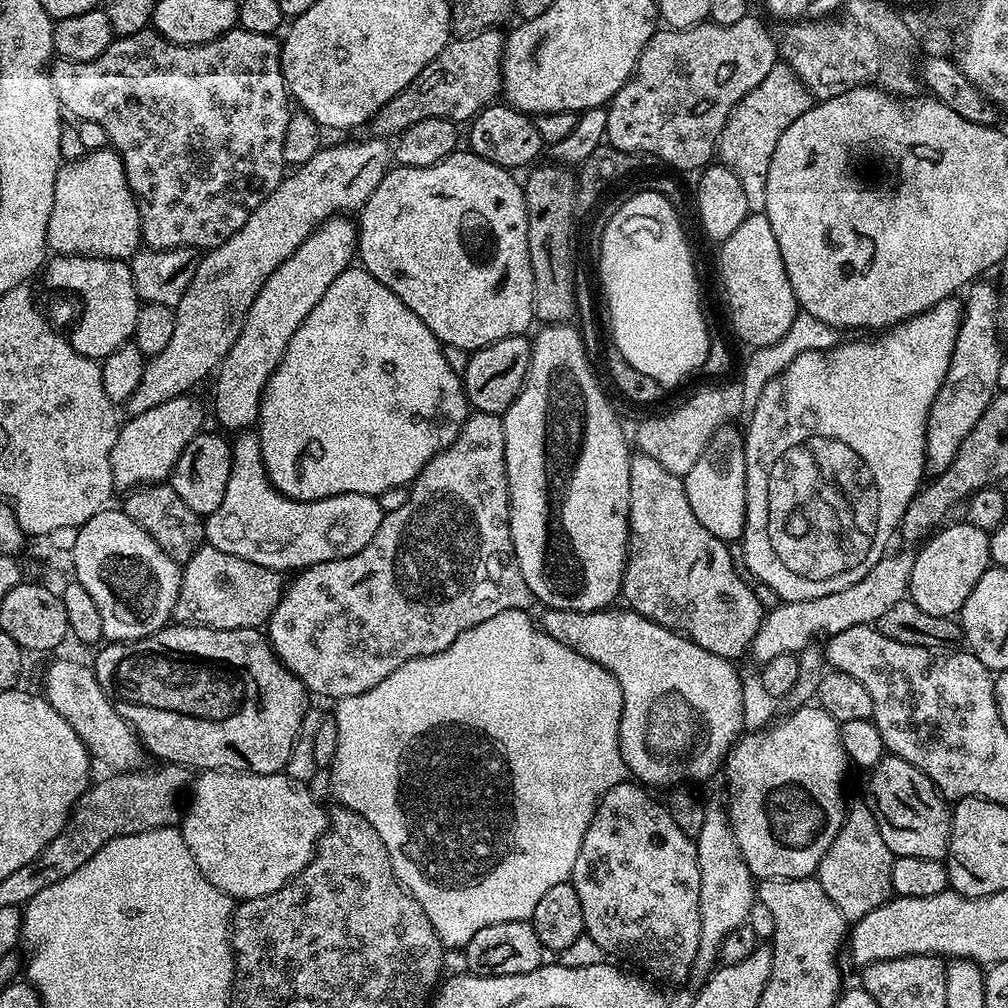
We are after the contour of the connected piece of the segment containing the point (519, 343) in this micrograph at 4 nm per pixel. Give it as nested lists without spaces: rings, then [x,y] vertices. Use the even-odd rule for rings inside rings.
[[[527,335],[502,338],[485,348],[475,349],[469,355],[468,365],[462,373],[464,393],[469,405],[478,412],[495,416],[503,414],[522,390],[531,357],[532,340]]]

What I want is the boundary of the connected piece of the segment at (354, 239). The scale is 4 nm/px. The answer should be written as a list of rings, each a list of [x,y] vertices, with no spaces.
[[[341,214],[319,224],[306,242],[302,242],[302,246],[298,246],[298,250],[294,250],[294,254],[290,254],[290,258],[286,258],[270,278],[266,278],[262,290],[258,290],[258,298],[254,298],[250,310],[244,315],[242,330],[234,346],[230,346],[214,376],[212,408],[225,433],[251,429],[259,421],[264,387],[282,362],[282,354],[286,354],[294,330],[298,330],[310,310],[318,306],[322,294],[330,290],[330,282],[353,263],[358,252],[358,228],[348,220],[351,219]]]

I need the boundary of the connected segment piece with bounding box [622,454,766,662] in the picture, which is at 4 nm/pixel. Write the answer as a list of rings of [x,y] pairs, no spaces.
[[[636,454],[632,456],[632,461],[630,462],[630,510],[628,511],[628,530],[629,530],[629,538],[628,538],[628,565],[624,568],[624,586],[622,589],[622,600],[625,600],[627,607],[631,609],[633,612],[637,612],[638,614],[642,614],[646,618],[650,618],[656,624],[661,624],[662,627],[670,629],[672,632],[678,633],[679,636],[684,636],[687,640],[692,640],[698,646],[702,646],[702,650],[710,650],[710,654],[718,654],[722,658],[726,658],[727,660],[736,662],[739,661],[739,656],[749,651],[752,647],[752,643],[754,642],[754,638],[758,634],[758,630],[760,629],[761,622],[764,621],[764,613],[766,611],[765,605],[760,605],[760,600],[756,597],[756,592],[751,588],[753,585],[749,583],[747,579],[742,575],[741,569],[738,567],[736,569],[736,564],[732,561],[732,556],[728,553],[729,545],[725,543],[725,541],[718,539],[714,534],[710,534],[710,530],[706,530],[706,526],[702,526],[702,522],[698,522],[698,518],[694,518],[694,510],[690,510],[690,502],[686,498],[686,490],[684,489],[684,482],[681,477],[674,475],[670,470],[666,470],[666,466],[662,466],[659,462],[654,462],[654,458],[650,458],[649,456],[643,454]]]

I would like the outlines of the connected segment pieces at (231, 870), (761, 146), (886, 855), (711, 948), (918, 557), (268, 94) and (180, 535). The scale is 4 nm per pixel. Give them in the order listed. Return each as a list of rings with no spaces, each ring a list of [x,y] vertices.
[[[204,770],[197,776],[200,777],[197,780],[195,777],[191,785],[179,829],[186,846],[190,846],[190,854],[194,854],[194,862],[198,862],[198,870],[202,870],[205,878],[218,886],[218,890],[236,902],[274,894],[274,890],[289,884],[312,861],[316,843],[328,828],[329,813],[326,808],[324,812],[323,806],[304,789],[307,787],[297,787],[287,775],[278,772],[252,774]]]
[[[777,66],[734,106],[730,118],[720,135],[718,160],[724,164],[742,182],[742,190],[746,193],[749,212],[763,212],[766,206],[766,174],[770,170],[770,158],[774,158],[774,146],[778,146],[778,138],[786,134],[786,129],[806,110],[812,107],[814,98],[806,90],[802,81],[797,80],[787,67]]]
[[[867,803],[856,804],[853,808],[851,805],[844,813],[844,821],[834,842],[830,842],[830,850],[826,850],[822,858],[818,873],[822,890],[826,890],[826,898],[838,906],[845,921],[860,920],[870,914],[870,910],[878,910],[878,906],[890,899],[893,895],[890,882],[893,859],[871,807]]]
[[[723,803],[707,805],[702,830],[696,835],[695,841],[700,871],[700,941],[692,971],[697,977],[700,975],[700,978],[704,978],[713,971],[720,954],[720,943],[726,934],[748,923],[748,915],[758,892],[754,887],[752,872],[738,850],[732,823],[728,821]]]
[[[967,522],[946,527],[941,527],[919,545],[920,552],[917,551],[914,555],[914,570],[910,570],[908,595],[918,610],[952,618],[959,613],[966,598],[970,598],[970,590],[978,586],[978,578],[986,574],[992,559],[989,533],[978,530],[978,526]]]
[[[239,26],[222,34],[209,44],[175,44],[165,36],[159,36],[154,30],[135,32],[129,36],[113,39],[112,45],[98,58],[90,62],[74,62],[57,59],[51,65],[50,75],[54,94],[58,98],[61,109],[77,121],[89,120],[102,126],[108,135],[108,144],[122,158],[122,166],[126,170],[126,182],[132,191],[134,202],[140,215],[140,238],[149,249],[162,248],[194,248],[207,250],[222,246],[230,234],[242,230],[242,222],[262,206],[281,180],[286,175],[286,165],[282,158],[282,142],[286,142],[286,126],[290,115],[290,93],[284,83],[282,66],[280,65],[281,41],[275,35],[250,34]]]
[[[171,483],[146,484],[131,489],[125,496],[128,497],[122,504],[122,511],[138,522],[138,526],[142,526],[142,530],[146,530],[146,534],[150,534],[150,538],[154,538],[154,542],[158,542],[158,546],[162,546],[162,550],[166,550],[166,554],[170,554],[177,564],[184,565],[205,543],[204,520],[190,510],[190,506],[186,506],[178,494],[174,494]]]

